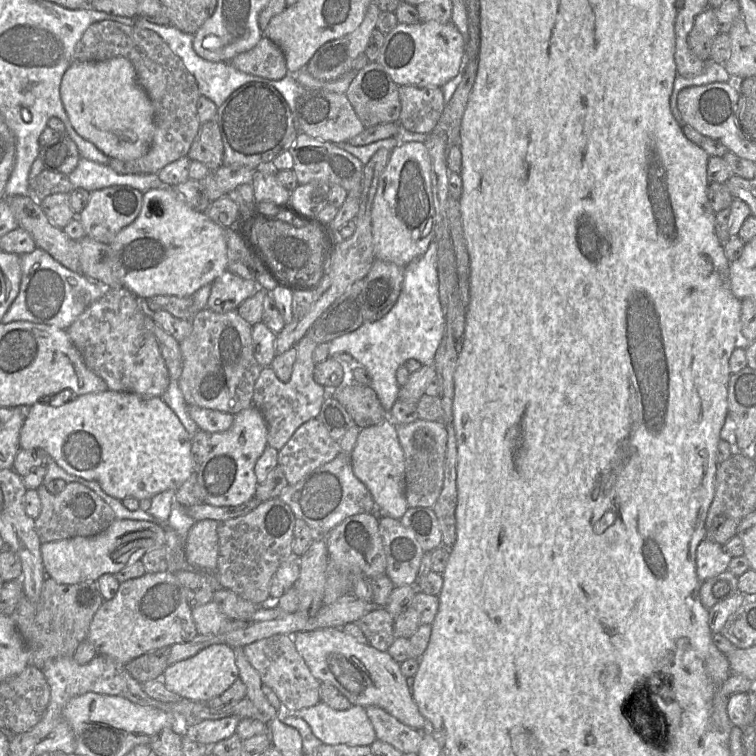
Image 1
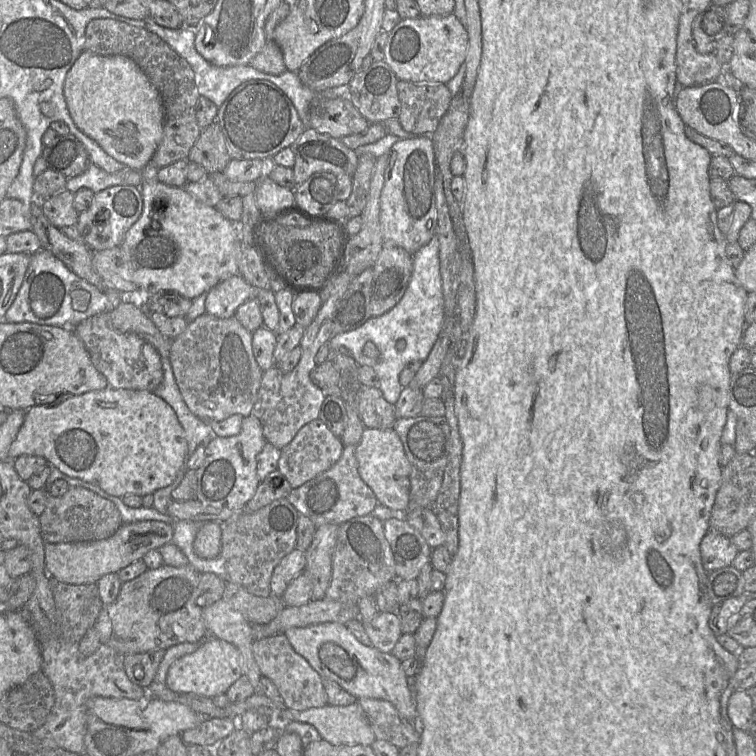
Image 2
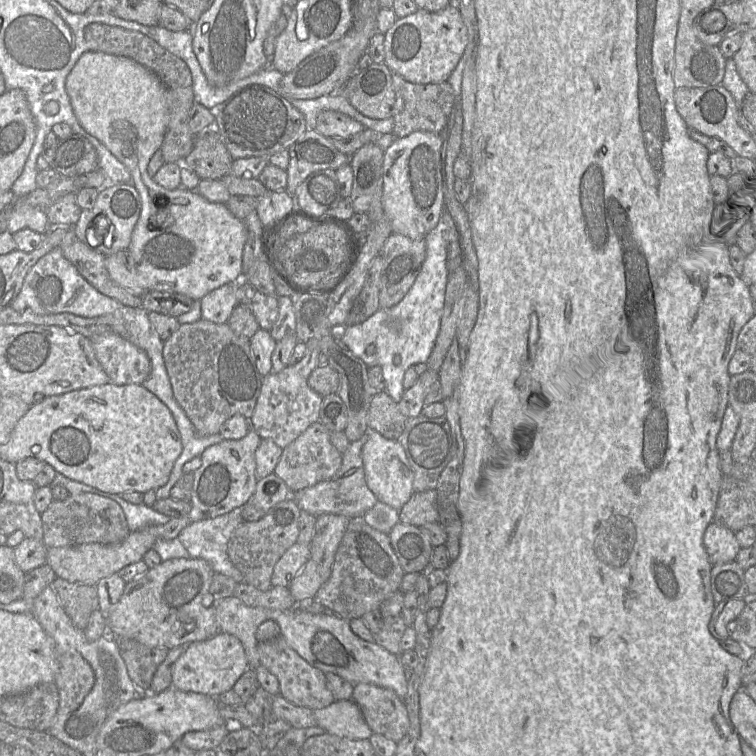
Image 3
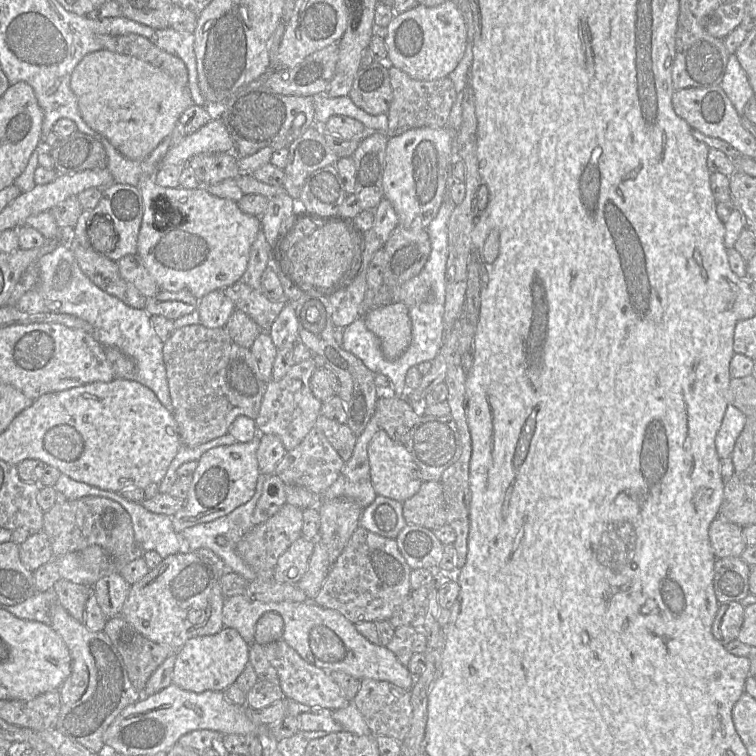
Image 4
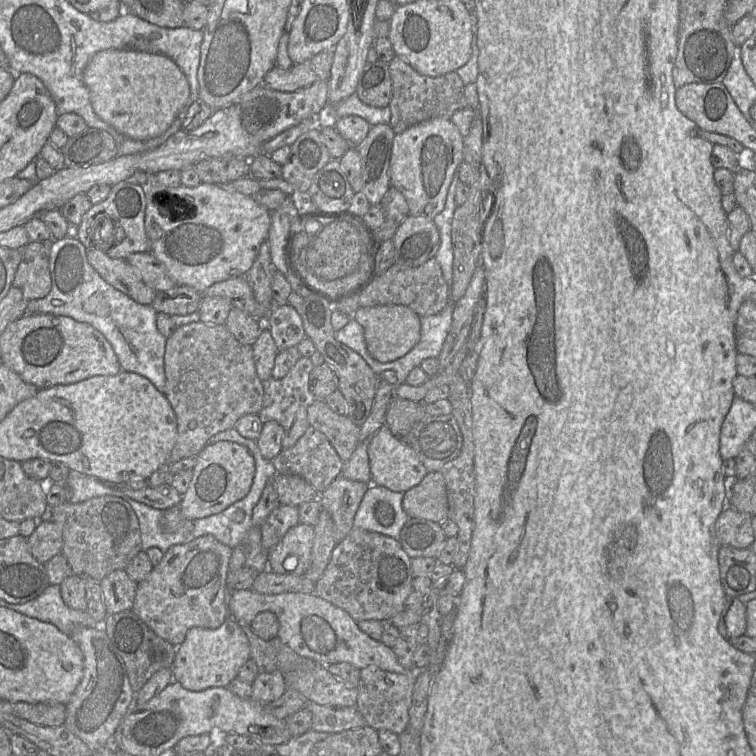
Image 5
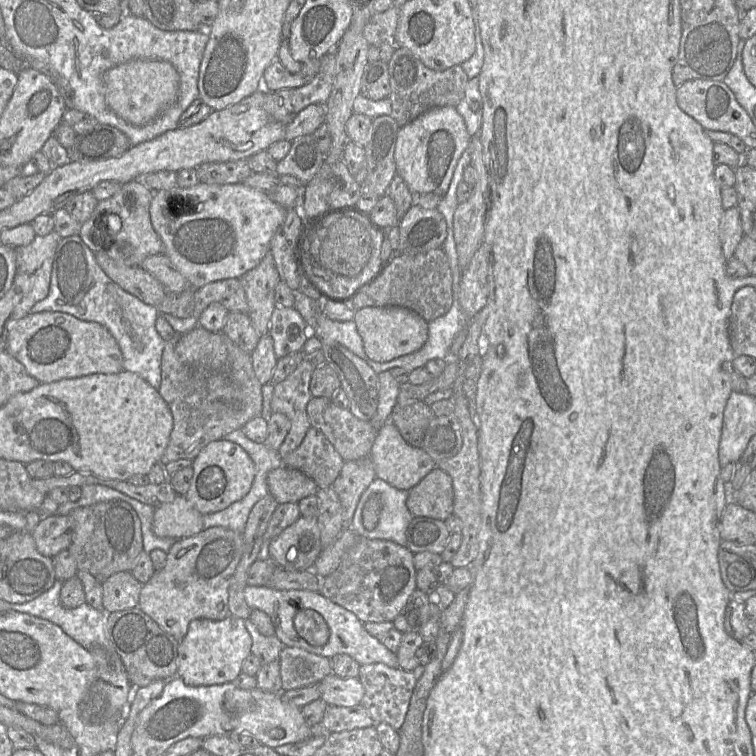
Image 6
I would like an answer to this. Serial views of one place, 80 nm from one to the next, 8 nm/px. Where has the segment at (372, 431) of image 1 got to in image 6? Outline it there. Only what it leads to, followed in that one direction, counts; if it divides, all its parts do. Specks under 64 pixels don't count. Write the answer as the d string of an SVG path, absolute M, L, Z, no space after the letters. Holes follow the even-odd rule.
M388 421L378 431L369 457L372 460L377 478L397 489L406 491L416 486L436 467L436 462L423 449L415 448L403 439L391 421Z

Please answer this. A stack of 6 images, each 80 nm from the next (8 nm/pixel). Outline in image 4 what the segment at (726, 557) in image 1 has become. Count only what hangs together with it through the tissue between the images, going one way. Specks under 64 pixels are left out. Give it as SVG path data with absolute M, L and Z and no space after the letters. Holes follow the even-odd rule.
M719 515L710 524L708 533L716 559L723 557L741 558L747 546L743 538L742 527Z

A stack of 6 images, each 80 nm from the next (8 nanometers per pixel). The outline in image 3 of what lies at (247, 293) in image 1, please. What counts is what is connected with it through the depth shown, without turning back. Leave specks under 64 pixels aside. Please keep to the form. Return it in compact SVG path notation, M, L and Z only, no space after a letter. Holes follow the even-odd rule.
M227 283L201 298L201 319L216 324L227 323L239 304L236 298L237 283Z

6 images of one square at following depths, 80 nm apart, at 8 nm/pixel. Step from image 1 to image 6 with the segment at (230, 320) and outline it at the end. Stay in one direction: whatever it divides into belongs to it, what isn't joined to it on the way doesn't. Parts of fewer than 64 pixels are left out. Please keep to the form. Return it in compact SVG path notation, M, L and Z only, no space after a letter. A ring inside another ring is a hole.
M224 335L223 339L228 353L227 368L224 372L215 374L204 374L183 363L176 353L175 339L166 342L161 360L161 384L158 391L171 410L173 429L168 446L160 459L163 466L179 459L195 459L207 444L223 439L225 435L241 429L249 420L261 415L262 384L254 373L251 354L241 350L228 336Z

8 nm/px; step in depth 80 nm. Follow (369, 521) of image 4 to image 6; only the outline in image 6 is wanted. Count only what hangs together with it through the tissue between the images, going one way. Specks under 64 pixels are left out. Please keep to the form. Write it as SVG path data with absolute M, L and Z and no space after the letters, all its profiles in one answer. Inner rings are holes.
M376 477L360 497L350 528L360 537L388 540L406 547L406 531L414 518L406 506L407 497L408 491L397 489ZM373 494L381 497L382 512L377 527L369 531L363 526L362 510Z

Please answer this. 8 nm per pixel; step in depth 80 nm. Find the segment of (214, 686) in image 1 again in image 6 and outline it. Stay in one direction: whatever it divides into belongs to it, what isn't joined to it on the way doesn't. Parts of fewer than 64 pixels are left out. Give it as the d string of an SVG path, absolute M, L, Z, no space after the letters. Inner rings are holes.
M228 615L220 621L194 619L179 642L176 676L194 687L232 682L242 673L242 664L251 653L251 646L252 638L241 618Z

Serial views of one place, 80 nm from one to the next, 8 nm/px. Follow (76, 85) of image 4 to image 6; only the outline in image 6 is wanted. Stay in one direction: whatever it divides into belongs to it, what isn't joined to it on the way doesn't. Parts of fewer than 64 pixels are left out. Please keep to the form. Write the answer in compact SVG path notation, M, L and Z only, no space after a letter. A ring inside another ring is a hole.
M134 59L109 69L104 75L105 101L120 118L135 126L154 120L177 98L179 75L172 64L154 59Z

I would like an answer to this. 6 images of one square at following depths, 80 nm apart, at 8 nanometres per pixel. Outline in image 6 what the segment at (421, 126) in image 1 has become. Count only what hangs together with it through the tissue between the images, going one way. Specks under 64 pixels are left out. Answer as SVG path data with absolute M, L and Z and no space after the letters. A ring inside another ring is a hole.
M397 47L388 62L391 91L389 100L392 105L391 117L399 127L412 122L425 112L439 107L456 107L464 97L469 80L461 65L442 71L426 67L409 49Z

